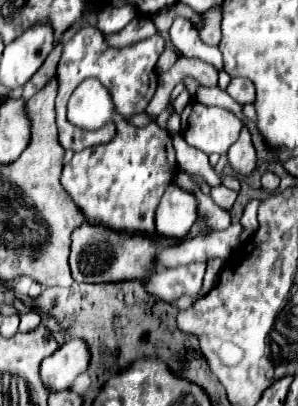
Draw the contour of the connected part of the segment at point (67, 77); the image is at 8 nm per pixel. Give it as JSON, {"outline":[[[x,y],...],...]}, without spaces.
{"outline":[[[95,28],[89,30],[81,30],[77,32],[69,42],[63,44],[63,56],[59,60],[57,66],[57,82],[59,82],[59,92],[57,92],[57,128],[59,128],[59,144],[65,150],[73,150],[73,152],[81,152],[87,146],[95,146],[95,144],[105,144],[109,142],[109,126],[105,126],[103,130],[97,132],[87,132],[85,128],[73,126],[67,120],[67,100],[71,96],[71,90],[75,86],[79,86],[85,78],[97,78],[105,88],[109,88],[109,92],[113,94],[115,100],[115,110],[129,118],[137,112],[143,112],[147,108],[147,104],[151,102],[155,90],[157,90],[157,72],[155,72],[155,64],[159,54],[165,48],[165,40],[161,34],[155,34],[153,40],[141,40],[135,42],[131,46],[125,48],[113,48],[109,46],[101,32]]]}

